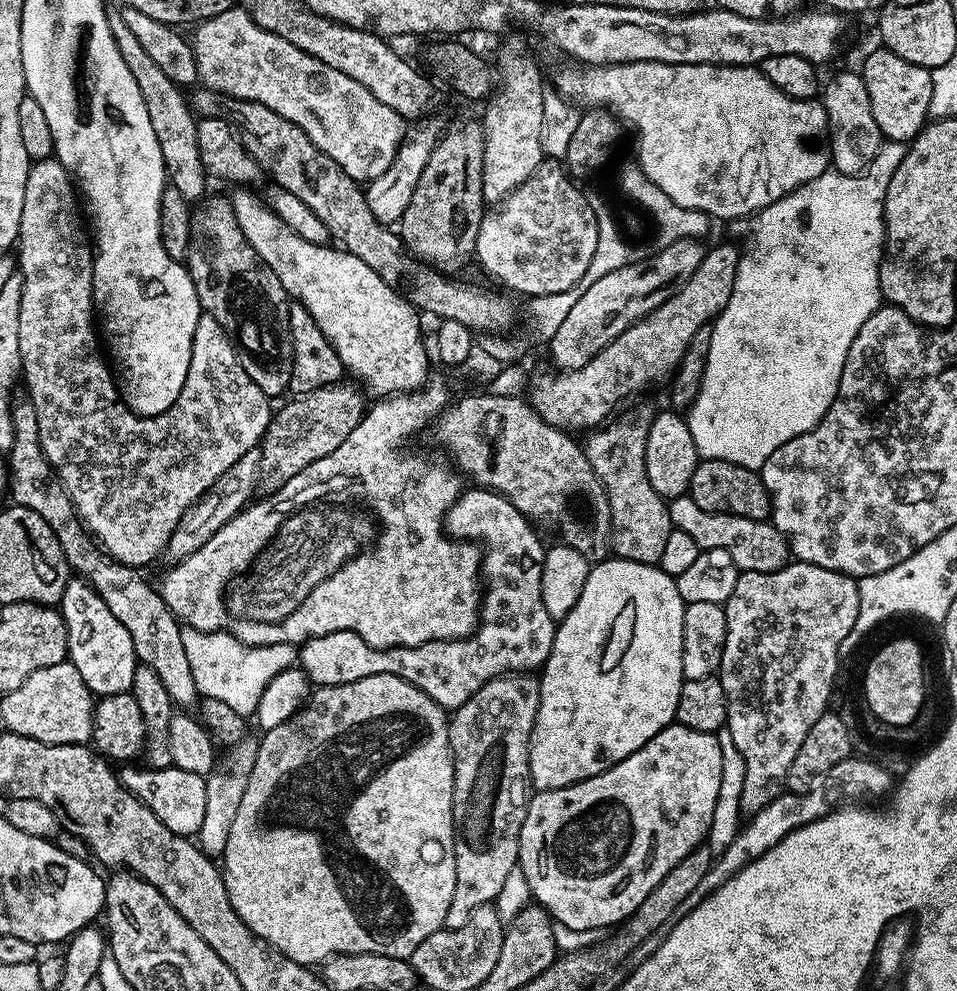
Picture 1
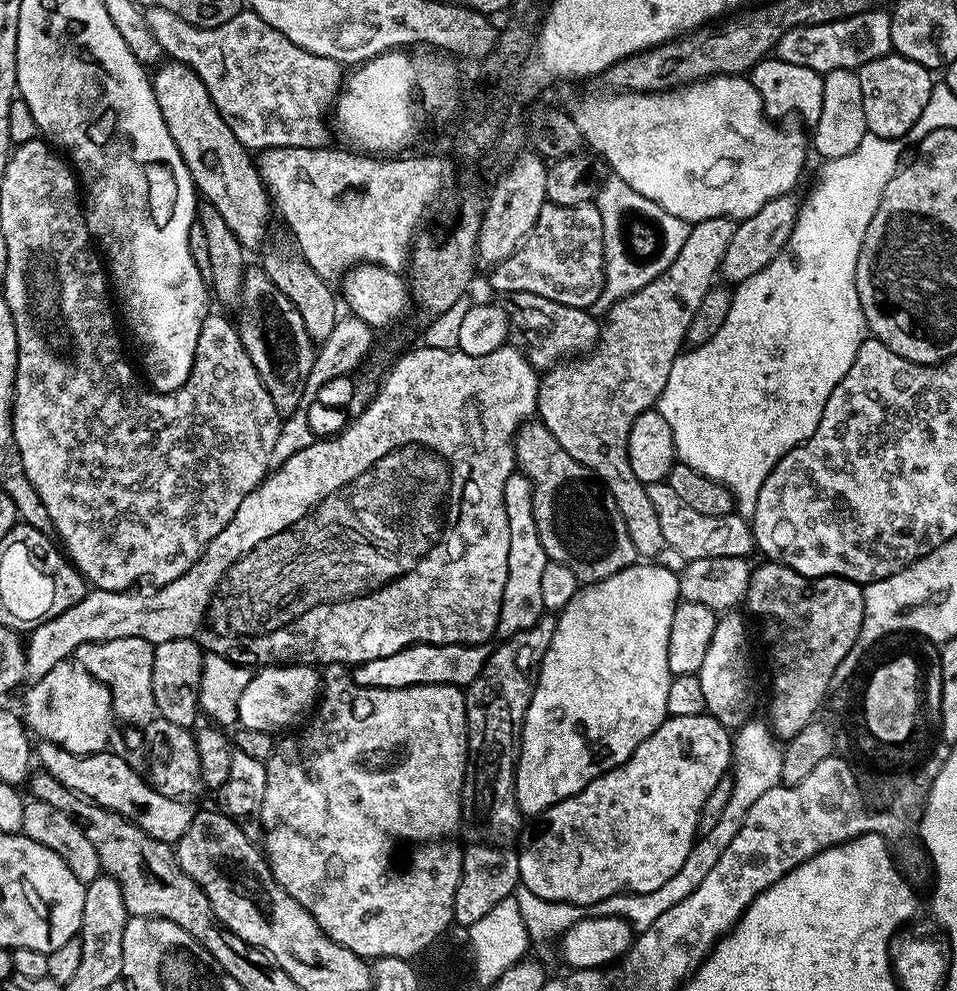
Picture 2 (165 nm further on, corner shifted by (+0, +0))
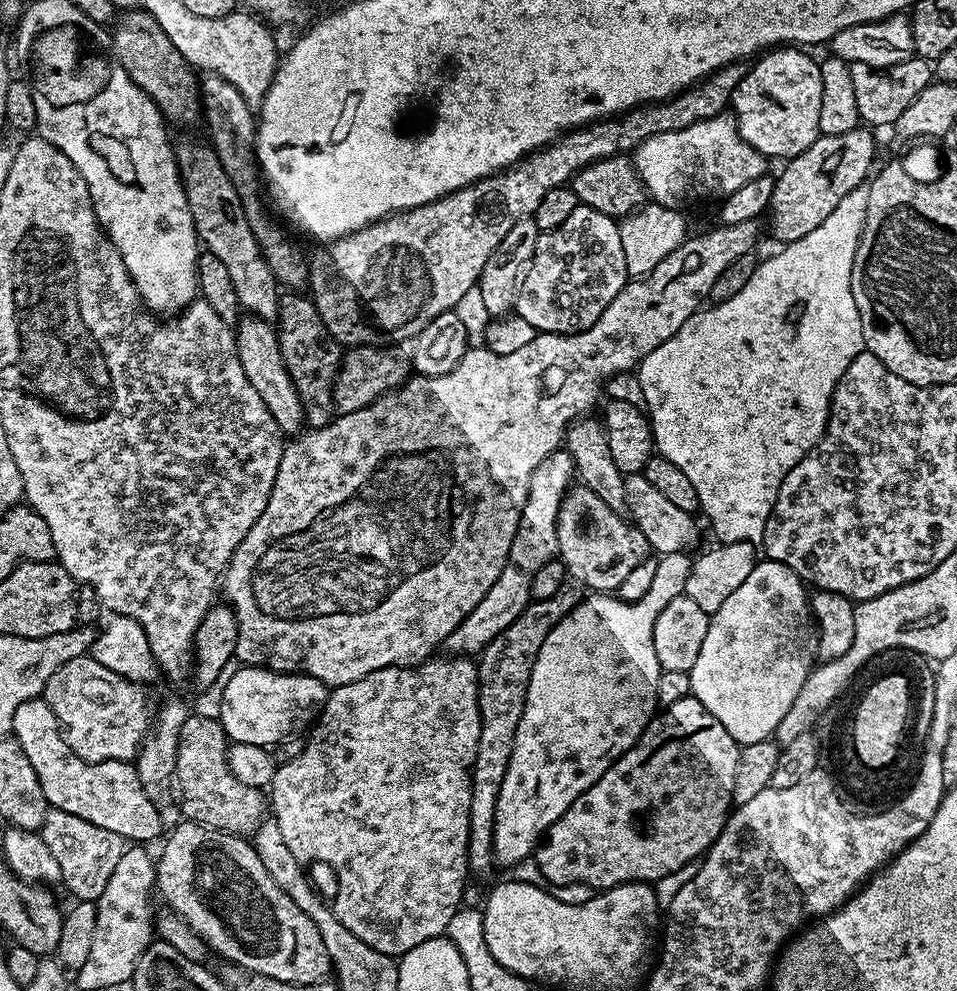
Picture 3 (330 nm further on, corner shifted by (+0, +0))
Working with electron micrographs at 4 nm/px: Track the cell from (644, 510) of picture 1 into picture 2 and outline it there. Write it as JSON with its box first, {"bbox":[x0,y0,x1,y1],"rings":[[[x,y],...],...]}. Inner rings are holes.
{"bbox":[536,216,737,558],"rings":[[[728,216],[706,218],[691,225],[686,242],[682,242],[682,250],[678,250],[678,258],[674,258],[674,262],[670,262],[670,266],[658,274],[658,278],[646,282],[646,286],[637,292],[622,297],[607,311],[602,320],[600,335],[591,351],[583,357],[585,360],[581,364],[561,362],[540,376],[540,389],[536,399],[540,423],[546,426],[546,430],[550,430],[550,434],[554,434],[554,438],[558,438],[562,450],[566,450],[570,458],[582,462],[582,466],[596,473],[608,492],[614,494],[614,502],[618,502],[618,510],[622,510],[622,518],[626,521],[630,542],[634,542],[634,550],[640,558],[655,558],[666,545],[666,538],[662,535],[658,513],[650,502],[647,487],[638,482],[638,478],[634,478],[634,470],[630,470],[630,426],[634,426],[634,418],[638,418],[638,414],[647,408],[655,408],[656,399],[662,390],[666,390],[670,366],[674,366],[685,347],[694,310],[698,310],[702,298],[706,298],[706,294],[717,283],[722,254],[726,254],[726,246],[730,246],[730,238],[734,238],[736,226],[737,221]]]}

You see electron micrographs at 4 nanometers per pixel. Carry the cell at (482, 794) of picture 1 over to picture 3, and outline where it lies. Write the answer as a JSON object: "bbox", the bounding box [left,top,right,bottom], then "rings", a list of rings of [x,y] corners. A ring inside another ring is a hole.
{"bbox":[468,582,582,873],"rings":[[[566,582],[551,598],[533,600],[506,626],[506,630],[496,632],[483,652],[479,653],[476,669],[478,670],[478,710],[480,711],[480,737],[478,750],[472,767],[472,797],[470,798],[470,826],[468,827],[468,867],[473,873],[488,872],[494,868],[494,814],[498,806],[498,790],[502,790],[502,778],[506,778],[506,766],[510,766],[510,754],[514,750],[514,734],[518,734],[518,722],[522,718],[522,710],[526,706],[526,694],[530,686],[530,674],[534,670],[534,662],[538,658],[538,650],[542,650],[542,642],[550,638],[550,630],[566,618],[580,605],[582,588],[579,583]]]}

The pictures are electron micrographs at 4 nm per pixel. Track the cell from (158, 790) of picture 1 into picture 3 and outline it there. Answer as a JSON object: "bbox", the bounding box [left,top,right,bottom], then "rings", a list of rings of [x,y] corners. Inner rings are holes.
{"bbox":[11,699,162,842],"rings":[[[44,699],[27,700],[14,710],[11,735],[26,750],[26,758],[30,758],[38,782],[42,782],[42,794],[46,794],[51,807],[78,814],[78,818],[120,835],[125,842],[152,840],[162,832],[158,812],[142,790],[135,763],[107,760],[95,764],[78,758],[66,746],[58,718],[54,718],[54,710],[48,708]]]}

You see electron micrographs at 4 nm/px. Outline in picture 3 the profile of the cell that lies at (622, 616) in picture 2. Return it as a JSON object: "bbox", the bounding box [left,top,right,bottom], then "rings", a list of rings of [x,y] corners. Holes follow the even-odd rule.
{"bbox":[492,552,693,866],"rings":[[[675,552],[674,554],[666,554],[660,556],[657,562],[657,569],[655,571],[654,580],[648,585],[646,594],[642,595],[637,601],[624,601],[616,594],[588,594],[580,601],[580,605],[576,607],[570,614],[566,614],[566,618],[562,618],[562,622],[558,622],[558,626],[554,626],[554,630],[550,630],[550,638],[546,638],[546,642],[542,642],[542,650],[538,650],[538,658],[534,662],[534,670],[530,674],[530,686],[526,694],[526,706],[522,710],[522,718],[518,722],[518,734],[514,734],[514,750],[510,754],[510,766],[506,766],[506,778],[502,778],[502,790],[498,790],[498,806],[494,814],[494,850],[492,851],[495,863],[497,865],[505,864],[511,866],[522,862],[522,858],[533,855],[536,850],[536,845],[540,843],[541,836],[544,831],[552,825],[562,813],[570,807],[571,804],[580,797],[586,790],[590,790],[590,786],[594,786],[594,782],[598,782],[598,778],[602,778],[602,774],[606,774],[606,770],[610,767],[616,759],[622,754],[626,754],[626,750],[630,750],[638,742],[638,738],[646,730],[646,726],[651,722],[653,716],[657,715],[658,705],[656,702],[656,695],[658,694],[658,678],[662,671],[660,663],[658,662],[658,654],[654,654],[654,622],[658,622],[658,614],[662,614],[662,610],[666,610],[666,605],[674,602],[674,598],[684,595],[684,587],[686,586],[686,578],[690,578],[690,570],[692,569],[693,557],[688,552]]]}

